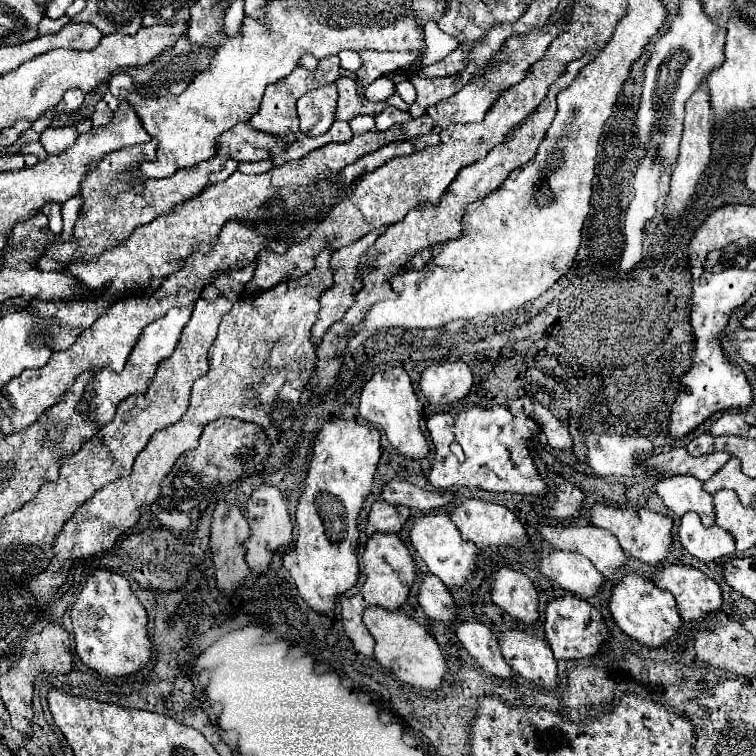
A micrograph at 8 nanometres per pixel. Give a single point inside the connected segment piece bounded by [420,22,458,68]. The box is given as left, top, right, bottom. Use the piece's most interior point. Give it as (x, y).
(438, 45)

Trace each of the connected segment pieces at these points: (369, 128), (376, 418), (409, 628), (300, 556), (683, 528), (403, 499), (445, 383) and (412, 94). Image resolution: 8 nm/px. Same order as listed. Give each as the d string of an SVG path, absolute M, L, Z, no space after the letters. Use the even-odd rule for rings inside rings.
M356 116L354 118L354 134L376 132L376 122L372 116Z
M388 368L386 372L378 372L366 382L360 396L360 416L368 420L374 428L384 430L388 442L406 458L422 460L428 454L426 438L420 432L420 404L412 382L404 368Z
M372 606L364 612L364 622L376 640L374 656L388 672L392 672L398 680L402 680L418 690L432 692L432 690L442 688L442 680L448 670L446 652L438 646L434 636L430 636L426 632L424 626L420 626L418 622L414 622L412 618L408 618L400 610L388 612L388 610L382 610L376 606Z
M334 420L324 424L316 438L306 488L296 510L298 536L294 548L284 554L284 568L294 578L298 594L304 602L320 614L334 616L336 598L354 588L358 582L356 520L364 506L366 494L372 490L378 460L380 434L374 428L348 420Z
M684 514L680 522L680 542L698 560L712 562L716 558L734 554L734 536L730 536L724 528L716 524L704 528L696 514Z
M388 482L382 490L382 500L392 506L408 506L424 510L438 510L454 500L452 492L428 492L408 482Z
M462 362L432 364L422 372L420 390L434 404L452 404L468 396L472 388L472 372Z
M409 79L402 80L400 84L396 84L396 92L398 92L408 104L412 104L416 99L416 90Z

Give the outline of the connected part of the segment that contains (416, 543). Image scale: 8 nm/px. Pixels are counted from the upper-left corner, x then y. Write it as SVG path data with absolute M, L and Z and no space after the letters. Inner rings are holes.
M426 514L420 516L410 530L410 542L414 550L422 556L422 560L428 566L428 572L438 576L448 588L460 588L468 578L474 576L476 572L476 558L478 558L478 548L472 542L464 542L460 538L458 528L454 522L448 518L448 514Z

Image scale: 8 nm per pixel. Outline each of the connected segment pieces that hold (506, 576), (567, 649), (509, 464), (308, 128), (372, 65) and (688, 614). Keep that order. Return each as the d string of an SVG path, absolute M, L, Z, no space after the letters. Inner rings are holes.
M500 568L492 584L492 600L508 612L512 618L524 624L536 624L538 612L538 592L530 578L512 568Z
M566 596L566 598L548 602L544 632L556 660L592 658L602 650L602 644L610 640L610 630L602 614L594 606L590 606L586 600L580 600L576 596Z
M504 406L494 408L466 408L462 412L432 414L428 418L428 432L436 446L436 458L430 470L430 484L438 490L452 486L482 488L488 492L516 492L526 496L544 496L546 482L540 478L528 442L540 434L540 428L524 418L512 416ZM458 442L464 450L464 464L452 456L450 444Z
M328 84L318 90L306 92L298 100L298 118L300 119L300 130L306 136L320 136L328 132L334 120L336 110L336 86Z
M360 50L360 58L362 66L356 72L356 84L360 96L364 96L364 86L372 84L376 78L396 72L398 74L408 72L412 64L418 60L416 56L410 56L410 52L376 52L376 50Z
M680 564L664 566L652 580L658 588L668 590L676 598L684 620L702 622L708 614L720 612L722 608L720 586L696 568Z

